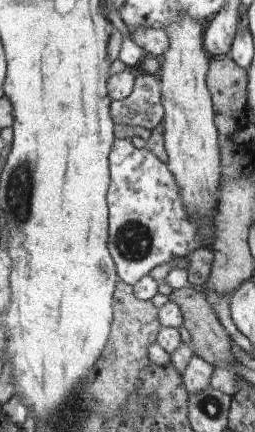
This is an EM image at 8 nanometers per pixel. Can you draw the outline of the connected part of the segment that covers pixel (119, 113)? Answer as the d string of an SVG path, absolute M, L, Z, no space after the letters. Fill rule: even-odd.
M138 75L131 95L122 101L113 101L112 117L117 124L145 127L152 131L164 119L159 76Z

